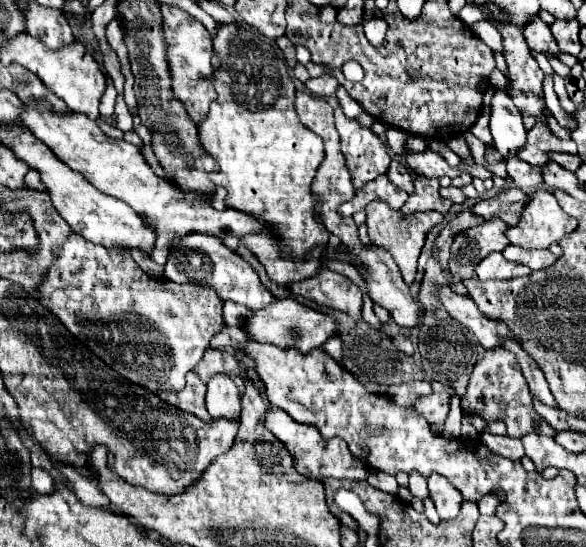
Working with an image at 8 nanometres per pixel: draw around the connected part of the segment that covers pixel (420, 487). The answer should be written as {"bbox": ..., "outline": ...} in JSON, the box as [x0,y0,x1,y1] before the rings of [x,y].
{"bbox":[409,471,427,497],"outline":[[[413,471],[409,477],[413,477],[415,479],[415,483],[409,483],[409,489],[411,489],[411,493],[415,495],[415,497],[425,497],[427,495],[427,481],[425,481],[425,477],[421,475],[421,473],[417,473],[417,471]]]}

